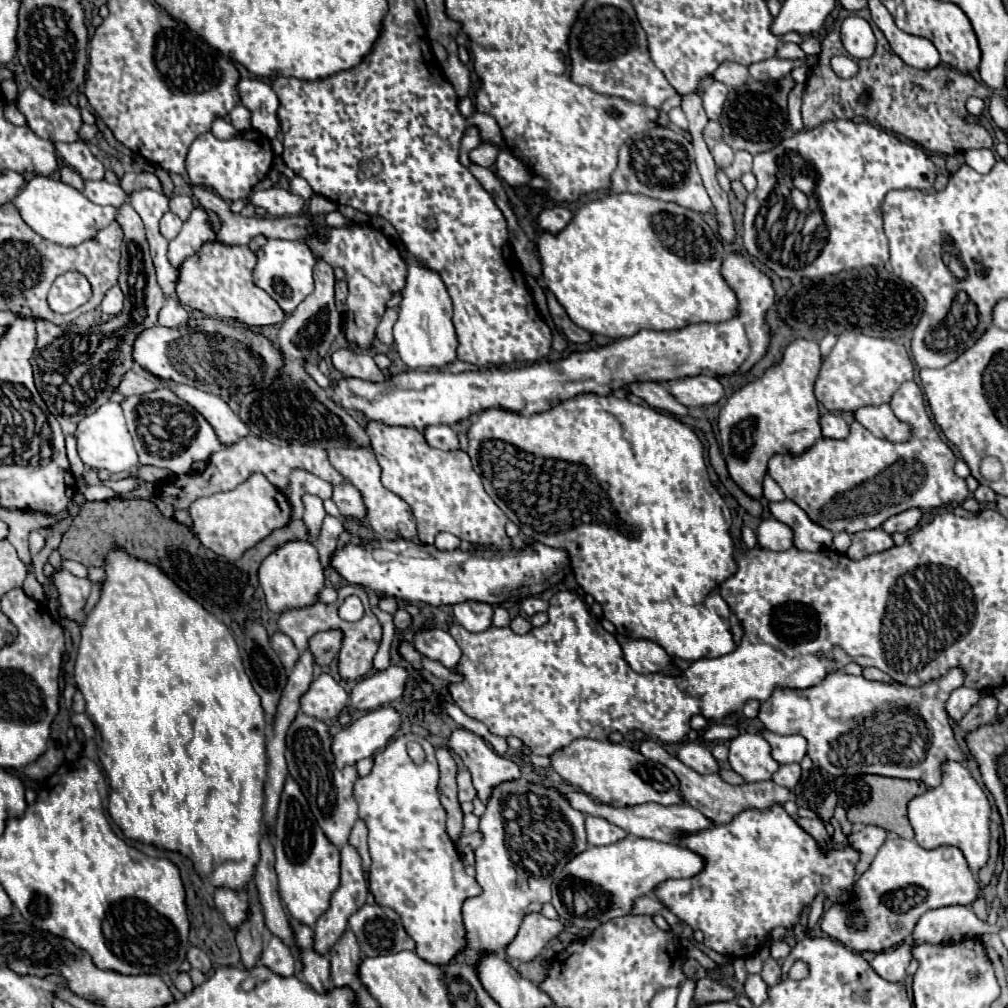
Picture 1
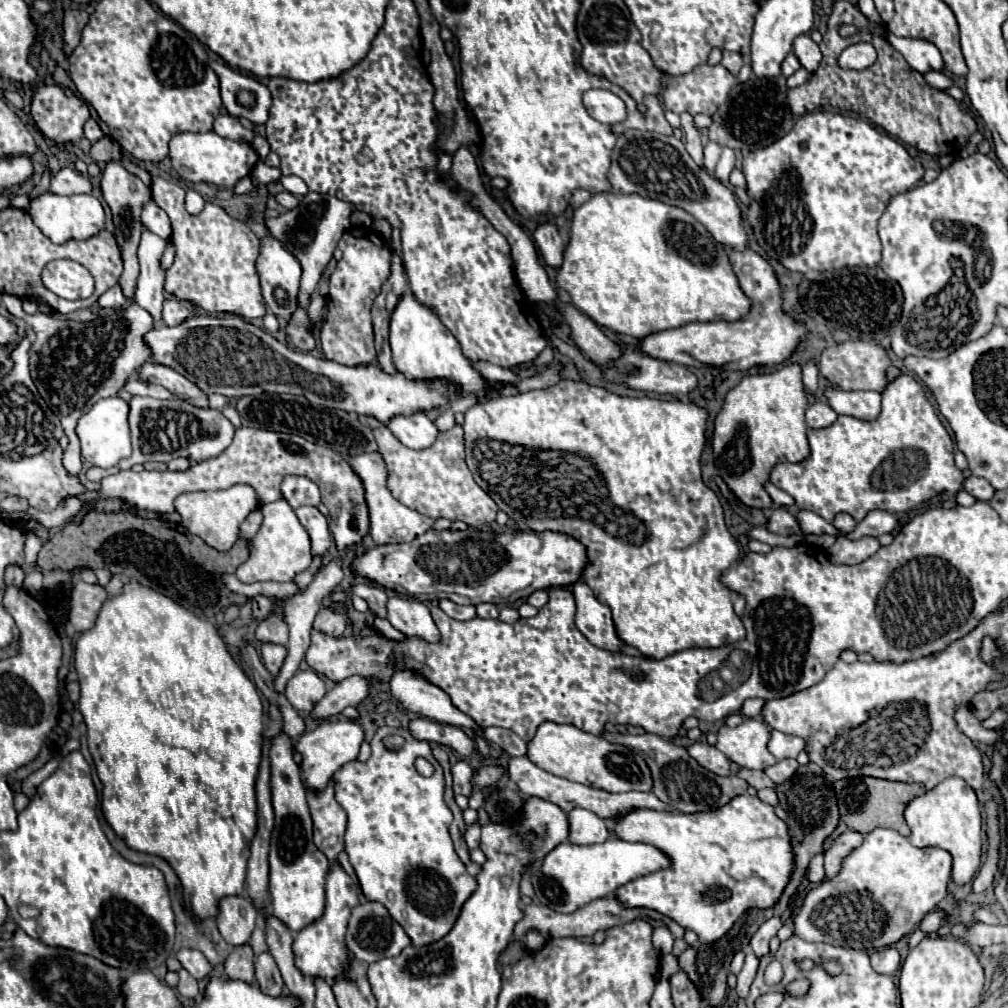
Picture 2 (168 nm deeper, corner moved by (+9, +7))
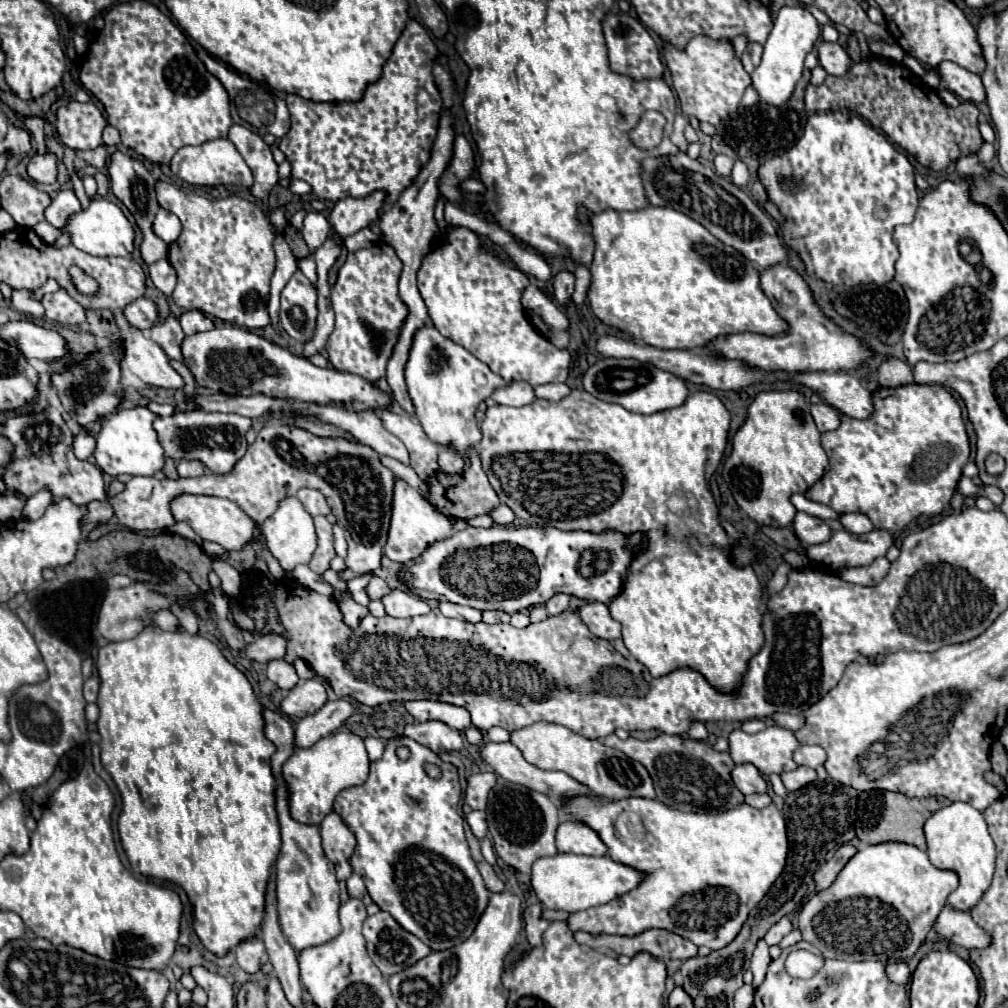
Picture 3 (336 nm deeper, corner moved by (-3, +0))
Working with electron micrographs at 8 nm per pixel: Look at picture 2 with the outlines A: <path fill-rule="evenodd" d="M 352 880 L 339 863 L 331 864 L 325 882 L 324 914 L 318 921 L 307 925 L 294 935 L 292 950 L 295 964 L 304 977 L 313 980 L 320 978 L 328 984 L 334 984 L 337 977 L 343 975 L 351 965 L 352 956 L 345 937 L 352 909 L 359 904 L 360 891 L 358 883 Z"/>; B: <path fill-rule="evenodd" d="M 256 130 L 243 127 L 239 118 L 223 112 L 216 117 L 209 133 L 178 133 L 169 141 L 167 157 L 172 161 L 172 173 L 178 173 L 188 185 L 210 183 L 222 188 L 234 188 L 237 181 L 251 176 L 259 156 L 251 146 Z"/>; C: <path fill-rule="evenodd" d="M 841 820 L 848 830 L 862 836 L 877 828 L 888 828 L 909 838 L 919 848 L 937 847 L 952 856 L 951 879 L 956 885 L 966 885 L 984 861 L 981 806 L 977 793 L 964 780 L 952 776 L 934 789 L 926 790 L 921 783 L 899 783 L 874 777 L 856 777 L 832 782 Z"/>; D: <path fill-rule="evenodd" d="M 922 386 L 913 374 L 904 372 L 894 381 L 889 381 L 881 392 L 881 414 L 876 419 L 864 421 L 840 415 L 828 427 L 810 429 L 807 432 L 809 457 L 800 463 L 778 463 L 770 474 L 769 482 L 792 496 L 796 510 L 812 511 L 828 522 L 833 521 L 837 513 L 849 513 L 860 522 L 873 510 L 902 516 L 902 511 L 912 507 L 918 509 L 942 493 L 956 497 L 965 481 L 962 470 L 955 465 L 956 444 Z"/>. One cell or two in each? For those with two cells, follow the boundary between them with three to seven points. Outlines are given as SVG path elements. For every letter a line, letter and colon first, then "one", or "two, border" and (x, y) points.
A: one
B: two, border (213, 129), (221, 136), (250, 144)
C: two, border (927, 790), (924, 794), (916, 796), (904, 809), (904, 820), (910, 831), (909, 837)
D: one

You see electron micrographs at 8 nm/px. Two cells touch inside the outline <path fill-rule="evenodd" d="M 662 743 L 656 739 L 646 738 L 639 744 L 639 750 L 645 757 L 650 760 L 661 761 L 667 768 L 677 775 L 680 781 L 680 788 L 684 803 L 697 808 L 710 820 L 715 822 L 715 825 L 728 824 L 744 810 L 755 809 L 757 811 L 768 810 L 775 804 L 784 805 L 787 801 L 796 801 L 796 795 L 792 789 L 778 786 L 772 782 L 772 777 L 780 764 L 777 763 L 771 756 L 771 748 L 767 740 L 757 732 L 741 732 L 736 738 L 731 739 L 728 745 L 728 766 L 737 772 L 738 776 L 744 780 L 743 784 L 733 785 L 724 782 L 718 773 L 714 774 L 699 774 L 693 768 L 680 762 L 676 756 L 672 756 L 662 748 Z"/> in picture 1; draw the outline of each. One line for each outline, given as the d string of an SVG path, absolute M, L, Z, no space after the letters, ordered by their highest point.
M741 732L736 738L731 739L728 748L729 759L727 764L734 772L737 772L738 776L741 776L744 783L751 784L772 780L773 774L780 768L780 764L772 758L771 748L761 733Z
M646 738L639 744L639 750L643 756L649 757L650 760L661 761L661 764L665 764L667 768L670 768L680 781L684 803L697 808L704 816L713 820L715 825L728 824L728 822L733 820L734 816L744 812L744 810L755 809L757 811L764 811L775 804L784 805L789 800L796 801L796 795L792 789L778 786L772 780L733 785L724 782L718 773L699 774L693 768L689 768L689 766L680 762L676 756L666 752L661 745L662 743L656 739Z

